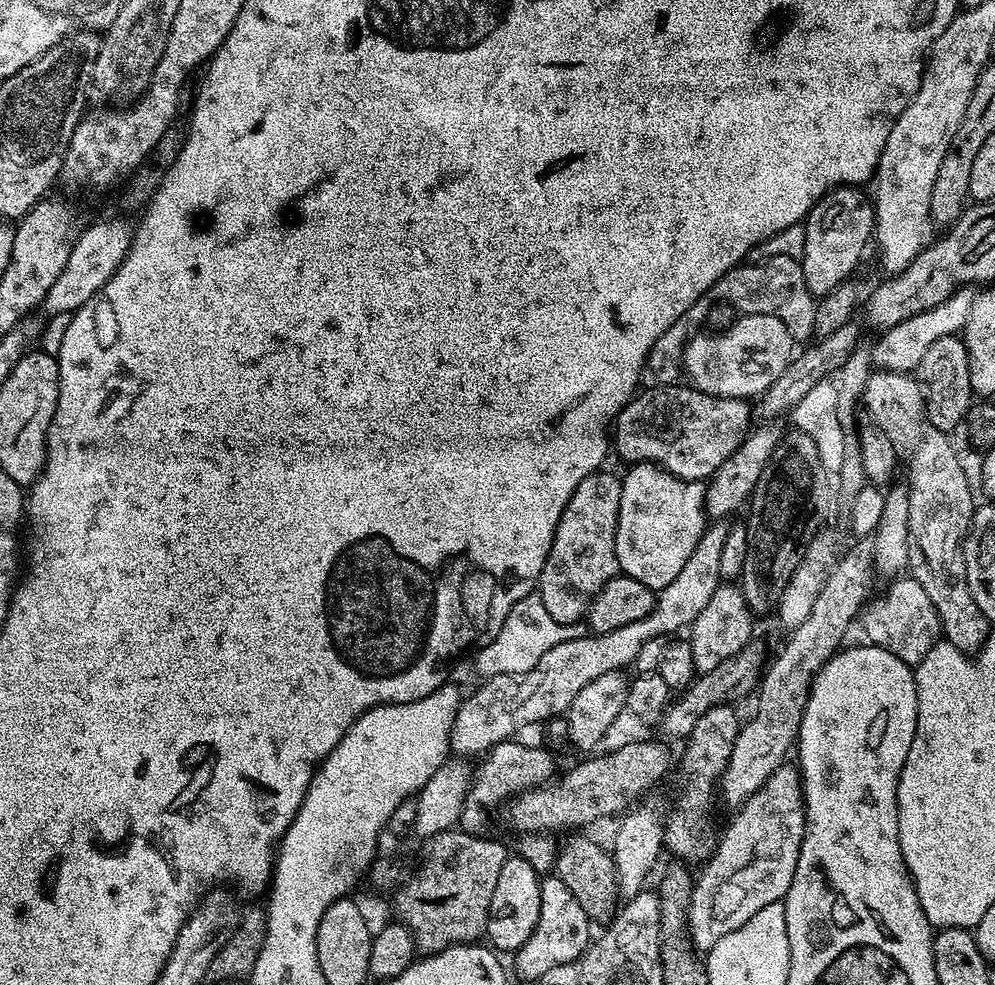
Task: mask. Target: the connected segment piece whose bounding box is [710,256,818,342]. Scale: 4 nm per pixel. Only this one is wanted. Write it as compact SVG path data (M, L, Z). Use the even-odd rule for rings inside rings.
M776 256L758 261L757 264L741 262L731 268L725 276L718 278L712 288L711 299L724 302L745 316L766 314L783 322L792 335L793 341L808 342L813 339L817 297L809 292L804 277L804 265L799 259L790 256Z

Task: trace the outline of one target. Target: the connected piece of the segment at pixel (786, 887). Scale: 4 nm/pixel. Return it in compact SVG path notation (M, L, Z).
M785 762L780 765L768 778L760 788L759 792L753 794L744 804L739 806L736 817L728 824L728 829L716 841L716 851L713 852L712 857L703 865L701 876L695 877L695 884L693 886L693 896L689 908L689 924L688 935L696 952L700 954L707 954L712 947L718 942L718 938L726 938L726 934L730 934L730 930L738 930L738 926L742 926L746 922L750 922L750 918L754 918L754 914L758 914L758 910L762 910L765 906L771 904L779 904L787 896L790 890L790 882L794 882L794 870L798 866L798 854L802 846L802 838L804 837L804 786L800 779L799 767L790 766L791 763Z

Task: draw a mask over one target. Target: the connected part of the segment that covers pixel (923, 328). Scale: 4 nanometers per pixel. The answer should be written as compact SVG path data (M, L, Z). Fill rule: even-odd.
M971 287L961 288L953 296L946 298L946 302L887 329L881 335L884 337L876 345L871 345L873 365L885 372L915 373L918 362L922 362L922 354L926 354L926 350L930 350L930 346L938 342L938 338L955 336L963 329L964 323L970 318L973 299L974 292Z

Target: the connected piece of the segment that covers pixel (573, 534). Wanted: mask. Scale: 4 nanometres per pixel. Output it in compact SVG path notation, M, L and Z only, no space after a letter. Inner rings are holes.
M601 470L582 478L578 490L566 502L562 518L556 527L550 554L538 585L538 595L550 616L563 624L574 624L585 619L592 600L620 572L616 557L616 523L622 498L621 477Z

